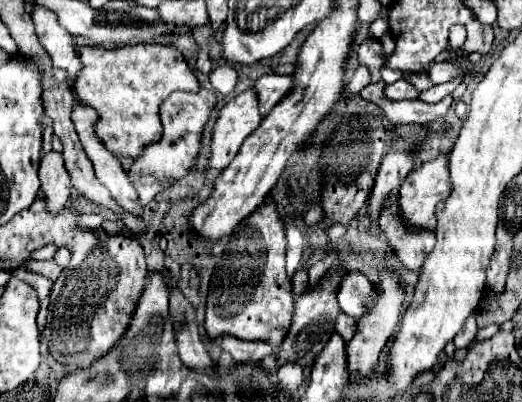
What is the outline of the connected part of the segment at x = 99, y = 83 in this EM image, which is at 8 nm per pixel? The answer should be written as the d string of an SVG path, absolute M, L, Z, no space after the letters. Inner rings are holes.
M132 44L106 50L104 46L80 46L82 68L72 82L74 98L96 110L96 136L114 156L136 160L146 144L162 136L158 106L174 90L198 90L198 80L184 56L166 44Z

